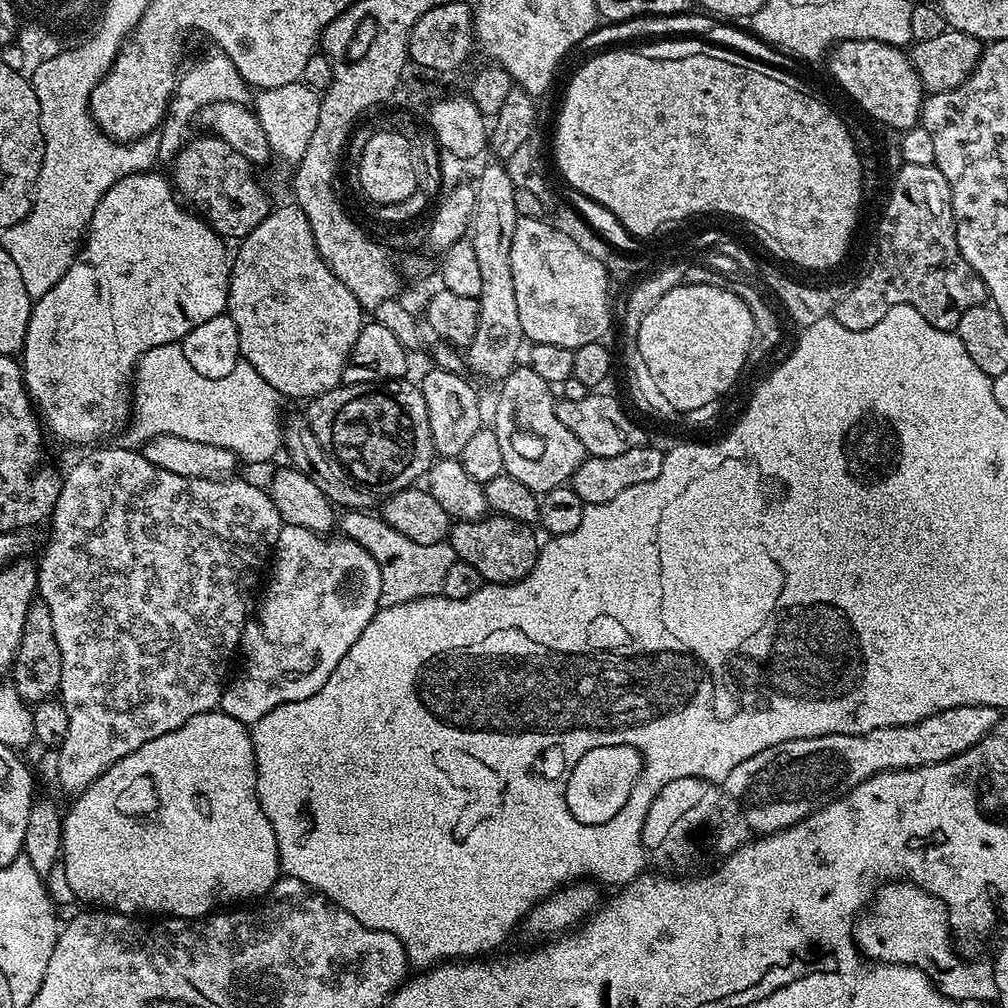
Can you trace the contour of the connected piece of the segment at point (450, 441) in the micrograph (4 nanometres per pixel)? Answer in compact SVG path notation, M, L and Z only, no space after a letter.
M435 366L421 380L418 387L422 398L426 398L426 414L430 422L432 447L440 458L459 458L462 446L482 427L480 420L480 400L472 389L470 381L460 372L451 372Z

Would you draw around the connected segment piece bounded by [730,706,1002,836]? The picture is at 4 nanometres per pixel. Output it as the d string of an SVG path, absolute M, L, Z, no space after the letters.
M958 706L913 724L886 726L861 736L826 734L794 738L762 750L754 758L746 758L730 774L752 798L750 812L758 814L762 810L762 816L752 816L752 826L764 828L762 836L771 836L802 822L825 802L843 796L874 774L946 762L962 754L992 729L1001 715L1001 709L990 706Z

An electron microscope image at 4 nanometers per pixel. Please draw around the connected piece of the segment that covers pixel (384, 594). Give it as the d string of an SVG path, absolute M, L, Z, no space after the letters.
M347 509L339 515L336 526L347 539L356 540L378 562L382 574L381 607L389 608L420 597L439 595L447 571L457 560L453 548L446 540L422 546L421 543L398 534L379 515L372 514L366 510Z

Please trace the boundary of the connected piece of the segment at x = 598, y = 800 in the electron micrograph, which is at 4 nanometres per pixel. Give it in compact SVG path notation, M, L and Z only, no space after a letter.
M592 744L592 748L584 748L576 760L574 770L566 778L564 788L569 794L580 792L578 803L580 816L589 824L608 824L624 812L626 801L640 788L644 775L648 772L648 756L644 756L644 748L636 748L636 744Z

